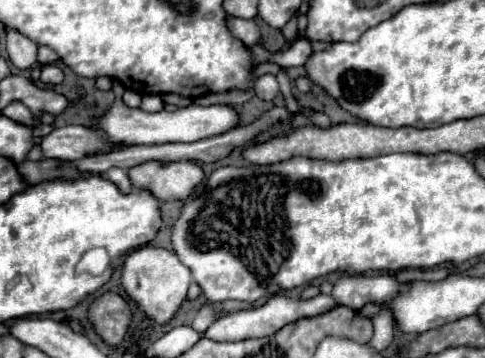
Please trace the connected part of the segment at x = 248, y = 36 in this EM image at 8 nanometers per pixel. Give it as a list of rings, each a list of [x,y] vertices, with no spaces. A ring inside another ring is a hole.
[[[228,17],[228,27],[232,29],[232,33],[246,43],[248,47],[252,45],[260,45],[260,29],[254,23],[254,19],[238,19],[238,17]]]

